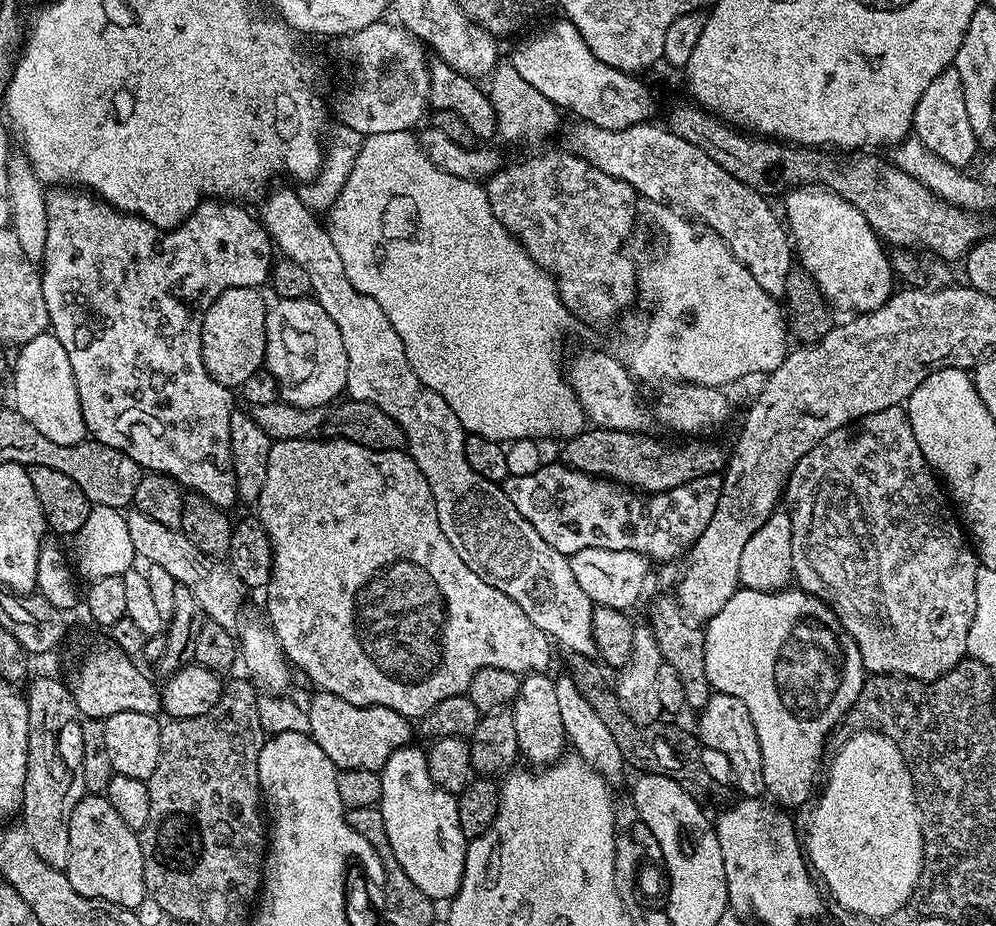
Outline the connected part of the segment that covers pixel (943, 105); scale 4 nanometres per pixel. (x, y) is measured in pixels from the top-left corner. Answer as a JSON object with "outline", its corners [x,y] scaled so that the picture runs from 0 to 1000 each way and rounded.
{"outline":[[[959,72],[951,73],[934,93],[930,93],[930,102],[922,106],[922,114],[916,129],[918,146],[934,162],[934,166],[942,166],[946,175],[959,181],[971,183],[976,172],[981,172],[982,157],[978,149],[978,140],[974,140],[974,126],[970,123],[970,109],[966,102],[966,84],[962,84]]]}

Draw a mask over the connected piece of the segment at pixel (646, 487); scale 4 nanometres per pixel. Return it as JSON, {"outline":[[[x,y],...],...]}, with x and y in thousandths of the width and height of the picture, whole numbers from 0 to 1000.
{"outline":[[[591,461],[573,475],[565,476],[565,500],[581,510],[600,514],[643,533],[671,531],[677,525],[696,518],[699,514],[722,511],[729,501],[729,488],[719,479],[710,479],[710,474],[695,473],[692,479],[670,479],[658,475],[655,469],[621,467],[611,462]]]}

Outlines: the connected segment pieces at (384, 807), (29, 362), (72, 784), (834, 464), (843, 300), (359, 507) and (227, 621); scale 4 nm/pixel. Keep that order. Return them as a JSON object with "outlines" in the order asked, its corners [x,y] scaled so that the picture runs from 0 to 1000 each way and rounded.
{"outlines":[[[[418,807],[401,808],[396,810],[396,814],[392,814],[392,819],[388,819],[385,829],[381,833],[384,862],[380,871],[384,888],[388,892],[388,905],[392,905],[396,927],[400,927],[400,935],[408,940],[412,952],[416,952],[416,957],[420,957],[420,961],[424,961],[424,965],[431,968],[435,974],[450,974],[462,960],[471,908],[464,901],[464,892],[460,888],[458,860],[438,847],[436,840],[432,840],[427,809]]],[[[51,357],[38,361],[38,365],[30,365],[30,369],[19,373],[17,384],[14,384],[14,392],[10,397],[10,411],[12,410],[12,432],[14,435],[14,444],[22,447],[22,451],[26,451],[26,456],[30,456],[30,460],[34,460],[34,464],[38,464],[38,469],[42,469],[42,473],[50,473],[50,477],[58,477],[58,482],[74,482],[75,479],[83,479],[88,471],[88,461],[82,451],[82,438],[78,434],[78,417],[74,413],[74,400],[70,395],[70,386],[66,383],[66,377],[62,375],[62,369],[58,369],[58,365],[52,362]]],[[[40,730],[29,743],[26,743],[28,758],[28,774],[30,775],[30,801],[28,802],[28,822],[26,823],[26,849],[24,850],[24,871],[22,874],[22,893],[30,905],[38,927],[52,937],[67,938],[70,931],[70,896],[68,884],[78,870],[78,866],[86,857],[84,843],[75,833],[68,830],[64,816],[60,813],[60,790],[68,786],[68,782],[75,783],[78,778],[76,759],[72,757],[72,747],[69,740],[62,733],[55,734],[52,730]]],[[[907,440],[882,443],[862,455],[860,462],[863,463],[856,471],[850,471],[850,465],[844,464],[825,473],[825,477],[821,477],[821,482],[817,482],[813,490],[809,490],[799,500],[791,514],[786,539],[789,544],[791,540],[789,552],[795,565],[795,620],[798,630],[806,639],[812,639],[817,646],[824,648],[843,668],[843,675],[850,680],[853,689],[857,689],[861,706],[865,706],[865,715],[872,727],[911,730],[913,734],[941,734],[972,708],[974,676],[980,666],[982,650],[982,602],[977,589],[970,582],[969,571],[945,519],[930,499],[922,482],[922,473],[918,473],[911,444]]],[[[822,201],[797,203],[786,213],[785,219],[802,288],[808,289],[817,305],[821,305],[836,334],[852,333],[855,339],[866,339],[887,333],[895,324],[898,314],[896,283],[865,227],[832,203]]],[[[321,473],[274,478],[271,499],[267,499],[267,522],[263,524],[259,541],[259,560],[273,586],[273,622],[267,636],[267,670],[289,710],[290,718],[301,720],[322,747],[339,749],[339,754],[347,754],[347,758],[355,758],[355,762],[388,762],[411,775],[427,773],[447,754],[467,751],[472,732],[485,721],[512,724],[519,728],[545,727],[549,722],[546,720],[554,713],[555,692],[547,683],[540,680],[528,663],[524,663],[524,654],[520,654],[520,650],[508,646],[504,637],[496,637],[492,629],[484,629],[484,624],[480,624],[464,603],[460,603],[460,594],[456,594],[456,590],[452,590],[452,581],[444,577],[436,533],[432,533],[432,521],[428,521],[424,508],[420,508],[409,487],[376,486],[340,473],[317,474]]],[[[130,552],[126,562],[131,575],[134,597],[140,604],[143,602],[146,608],[166,613],[178,631],[187,633],[191,641],[198,647],[208,668],[218,672],[219,676],[224,676],[232,683],[240,677],[239,663],[245,650],[247,636],[226,606],[205,598],[191,581],[187,581],[185,575],[164,568],[142,553]]]]}

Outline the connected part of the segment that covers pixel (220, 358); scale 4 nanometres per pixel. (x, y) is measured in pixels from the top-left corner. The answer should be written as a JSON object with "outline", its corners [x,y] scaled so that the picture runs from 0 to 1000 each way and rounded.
{"outline":[[[239,309],[223,313],[215,326],[205,336],[203,343],[203,391],[223,417],[237,421],[251,408],[251,404],[265,397],[265,378],[267,376],[267,343],[270,329],[265,328],[264,314],[261,311]]]}

